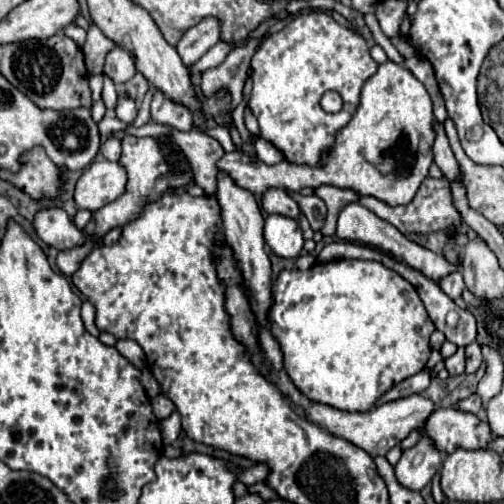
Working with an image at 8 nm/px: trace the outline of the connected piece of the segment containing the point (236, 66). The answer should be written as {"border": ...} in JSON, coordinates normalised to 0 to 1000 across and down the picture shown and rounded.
{"border":[[[530,69],[506,73],[506,77],[490,81],[478,93],[466,93],[435,133],[407,141],[403,157],[399,157],[403,188],[415,192],[415,188],[427,185],[427,177],[450,173],[458,181],[458,192],[462,192],[462,208],[458,212],[470,212],[482,200],[482,169],[486,169],[494,121],[498,121],[502,105],[510,101],[510,93],[526,77],[530,77]]]}

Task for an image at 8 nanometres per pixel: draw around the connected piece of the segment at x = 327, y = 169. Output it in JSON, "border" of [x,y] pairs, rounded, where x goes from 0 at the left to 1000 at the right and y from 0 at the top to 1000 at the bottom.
{"border":[[[768,121],[752,129],[748,145],[724,165],[716,181],[716,208],[688,252],[669,264],[661,300],[645,304],[641,327],[585,327],[558,319],[550,327],[526,327],[514,315],[498,315],[482,304],[446,304],[431,319],[431,335],[450,343],[466,367],[518,387],[534,371],[565,371],[597,379],[601,371],[629,375],[633,367],[665,367],[700,375],[712,387],[740,387],[768,407],[812,403],[835,355],[851,347],[859,323],[859,220],[855,192],[839,165],[800,129]]]}

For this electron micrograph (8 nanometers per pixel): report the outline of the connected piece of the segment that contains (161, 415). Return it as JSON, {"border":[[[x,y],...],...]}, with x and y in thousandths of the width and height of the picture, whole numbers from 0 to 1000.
{"border":[[[312,784],[308,792],[300,792],[300,804],[304,804],[304,819],[312,823],[312,831],[327,831],[347,815],[343,796],[327,784]]]}

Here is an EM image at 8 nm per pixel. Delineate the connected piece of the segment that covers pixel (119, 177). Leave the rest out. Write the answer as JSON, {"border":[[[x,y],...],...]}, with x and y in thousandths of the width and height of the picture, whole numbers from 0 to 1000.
{"border":[[[188,319],[165,339],[149,367],[149,407],[153,415],[192,419],[208,403],[228,399],[252,363],[252,343],[236,323]]]}

